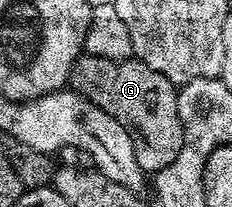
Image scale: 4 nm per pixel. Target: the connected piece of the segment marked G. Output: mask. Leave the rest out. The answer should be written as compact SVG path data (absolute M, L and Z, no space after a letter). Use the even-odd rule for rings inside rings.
M86 53L73 65L69 80L70 90L76 91L93 105L97 105L109 117L113 117L129 133L133 149L137 153L137 165L145 173L165 169L173 157L181 153L183 126L177 113L176 84L161 73L149 69L138 59L106 59Z

